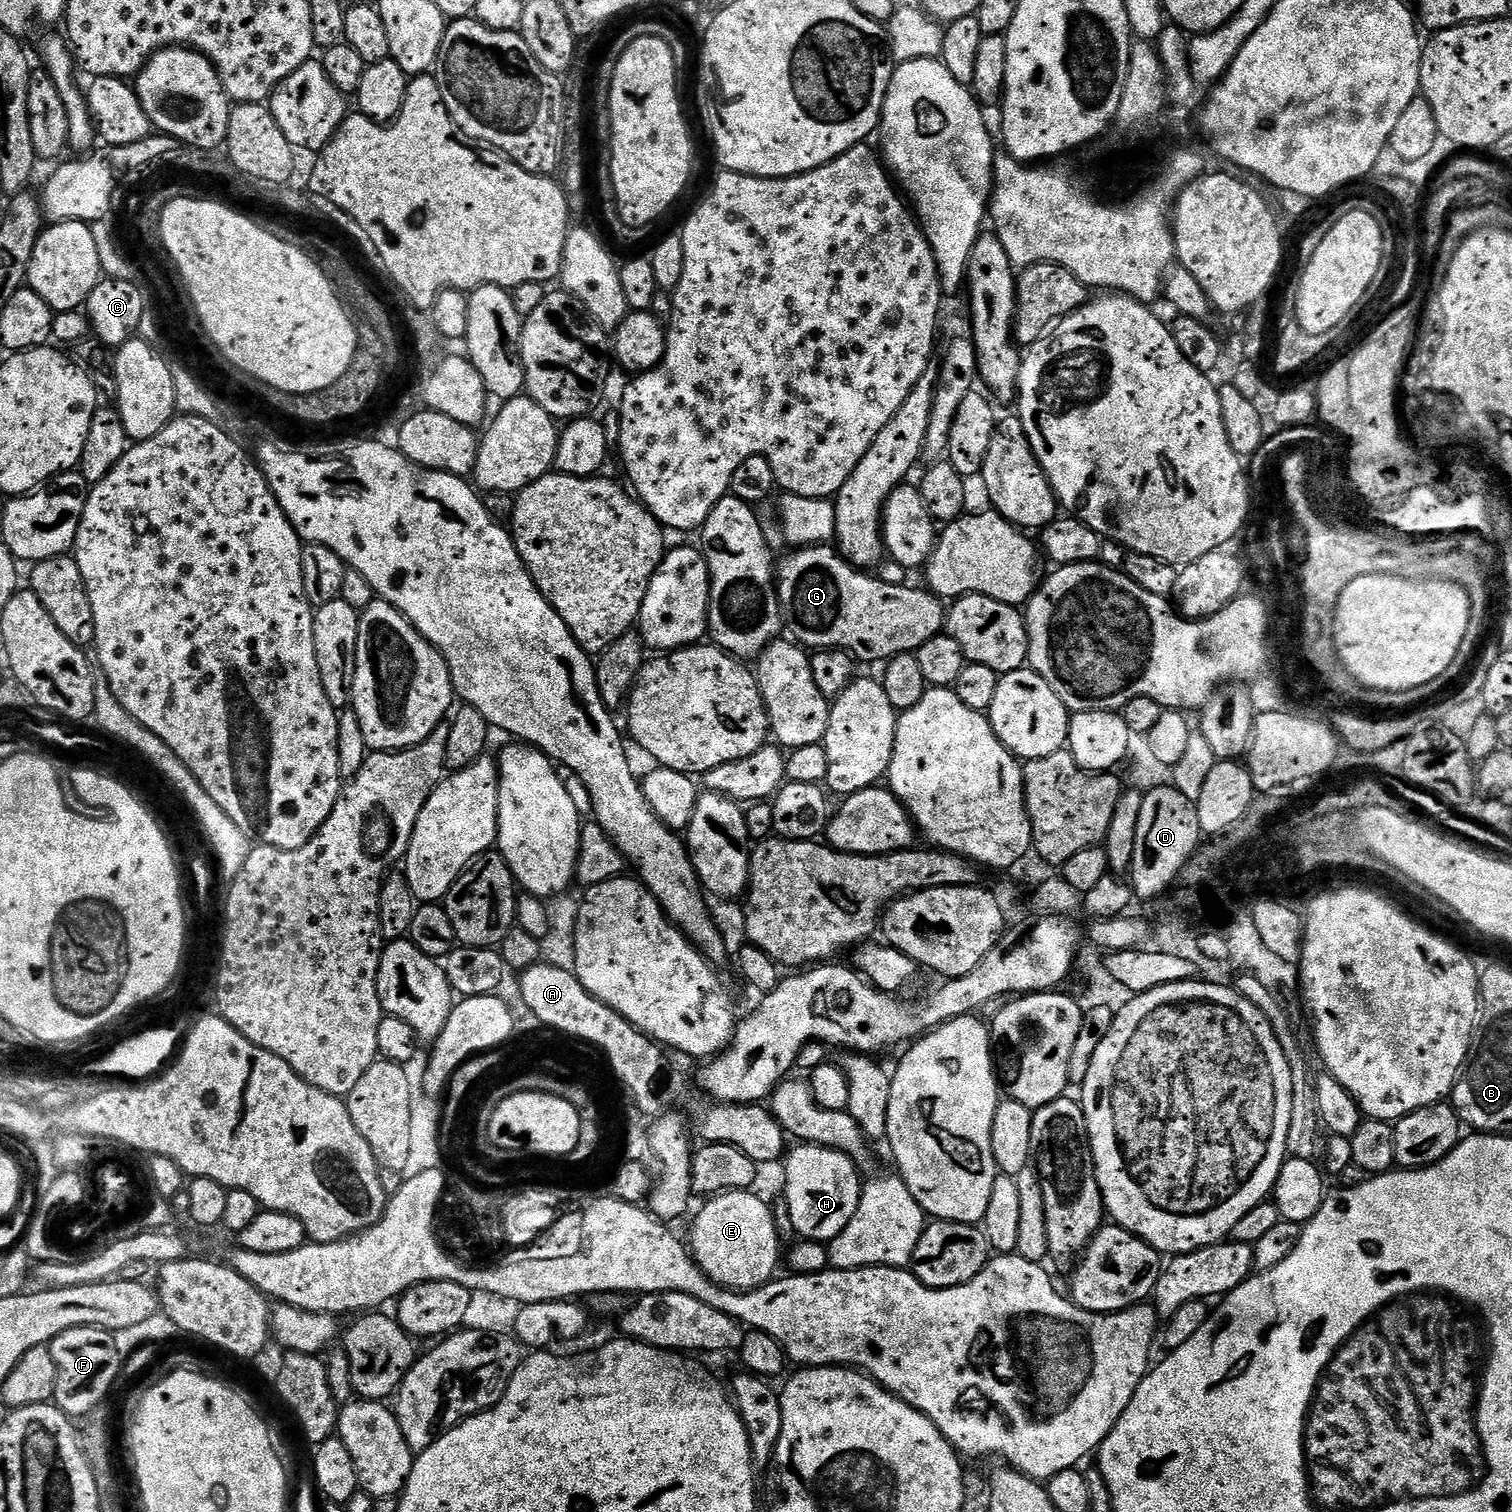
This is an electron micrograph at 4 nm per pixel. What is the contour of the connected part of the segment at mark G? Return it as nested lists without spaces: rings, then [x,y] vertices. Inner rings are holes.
[[[813,546],[813,547],[797,547],[795,550],[789,551],[789,556],[778,564],[778,587],[780,590],[780,605],[784,611],[784,622],[787,631],[790,633],[793,641],[799,642],[808,650],[839,650],[848,653],[849,656],[857,661],[863,660],[880,660],[879,662],[887,662],[893,660],[896,656],[901,656],[907,652],[916,653],[922,646],[926,646],[926,642],[930,642],[930,638],[941,635],[946,628],[946,604],[941,597],[937,596],[931,590],[925,590],[923,587],[912,588],[908,584],[902,586],[890,586],[890,582],[882,582],[879,575],[869,574],[867,571],[855,568],[853,564],[848,563],[839,551],[832,546]]]

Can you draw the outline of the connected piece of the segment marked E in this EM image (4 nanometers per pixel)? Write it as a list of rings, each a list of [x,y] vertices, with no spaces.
[[[749,1190],[713,1196],[692,1224],[690,1251],[696,1265],[724,1288],[761,1288],[777,1275],[776,1267],[782,1264],[782,1241],[773,1209],[754,1193]]]

